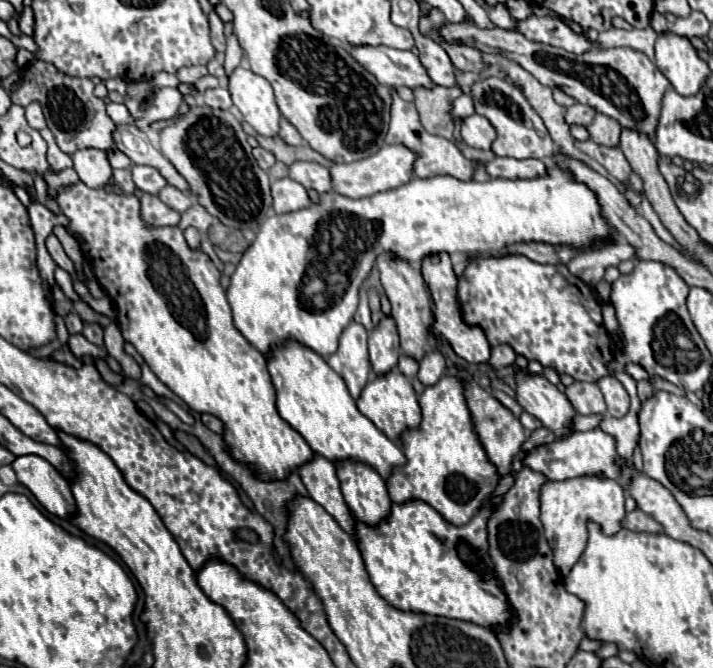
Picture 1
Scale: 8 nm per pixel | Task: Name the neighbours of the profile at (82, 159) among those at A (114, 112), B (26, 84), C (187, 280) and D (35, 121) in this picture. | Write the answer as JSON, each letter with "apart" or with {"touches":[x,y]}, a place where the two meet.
{"A":"apart","B":{"touches":[89,147]},"C":{"touches":[91,186]},"D":"apart"}

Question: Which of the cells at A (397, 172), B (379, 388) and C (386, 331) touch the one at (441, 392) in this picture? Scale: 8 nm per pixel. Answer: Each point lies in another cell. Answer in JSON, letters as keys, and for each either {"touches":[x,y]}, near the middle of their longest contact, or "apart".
{"A":"apart","B":{"touches":[418,423]},"C":"apart"}

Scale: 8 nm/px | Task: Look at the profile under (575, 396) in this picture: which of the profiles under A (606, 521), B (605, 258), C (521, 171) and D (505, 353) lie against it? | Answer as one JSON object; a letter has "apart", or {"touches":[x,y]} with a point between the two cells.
{"A":"apart","B":"apart","C":"apart","D":"apart"}

